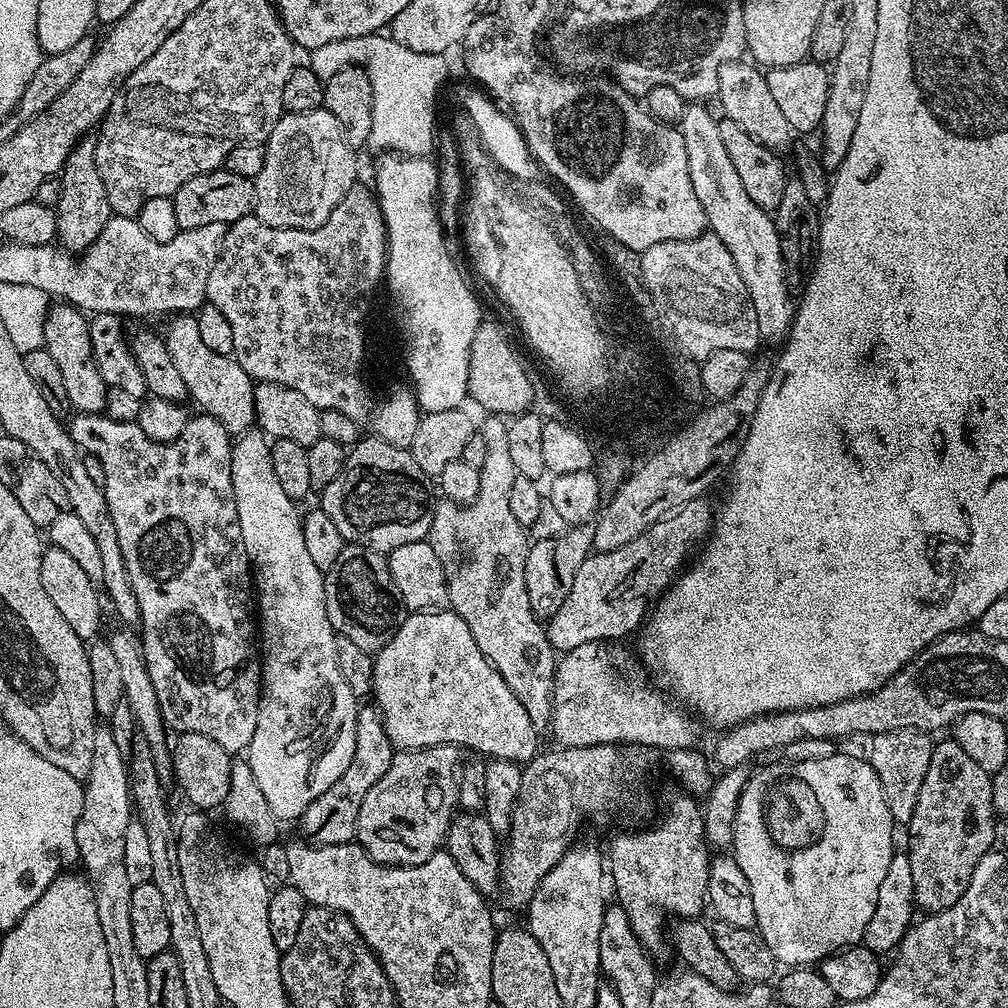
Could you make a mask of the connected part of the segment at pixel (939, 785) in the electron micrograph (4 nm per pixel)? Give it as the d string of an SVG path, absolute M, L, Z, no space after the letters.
M948 738L935 745L930 754L930 770L926 770L926 782L922 782L922 790L918 790L918 806L906 826L908 832L908 848L906 854L910 858L910 871L914 874L914 898L917 909L925 908L928 914L935 914L954 906L958 898L970 886L970 878L974 878L974 866L982 862L987 852L993 851L996 840L996 823L998 817L994 810L994 794L992 778L970 754L954 738Z

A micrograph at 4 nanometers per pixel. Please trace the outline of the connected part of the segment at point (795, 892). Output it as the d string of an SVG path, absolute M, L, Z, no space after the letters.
M837 754L830 758L818 758L797 764L777 762L769 768L756 768L751 773L738 802L737 817L734 818L732 826L730 855L742 870L742 874L746 874L746 882L750 882L750 894L754 898L756 915L755 927L781 965L812 966L832 953L840 951L841 948L856 946L863 941L866 922L870 922L874 914L874 902L878 902L878 886L882 883L882 877L886 875L886 869L890 867L894 855L892 828L894 829L894 821L886 806L886 798L882 794L882 782L878 782L878 774L874 774L867 759L860 757L859 760L856 756Z

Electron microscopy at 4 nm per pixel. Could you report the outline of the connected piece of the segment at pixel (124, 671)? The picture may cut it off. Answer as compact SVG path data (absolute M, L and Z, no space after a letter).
M119 629L112 636L109 635L108 641L121 672L123 699L130 706L133 723L136 725L139 735L145 738L147 746L151 750L157 776L159 776L161 783L166 784L173 779L170 740L166 738L168 727L162 718L161 704L158 702L154 684L150 680L148 668L145 666L143 649L139 639L131 629Z

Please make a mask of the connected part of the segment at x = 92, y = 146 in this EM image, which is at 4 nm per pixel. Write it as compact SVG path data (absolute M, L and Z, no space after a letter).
M85 138L70 150L63 168L60 169L60 201L56 203L56 240L59 247L69 254L83 253L102 234L106 222L113 216L110 198L106 198L106 186L102 174L98 174L96 141Z

